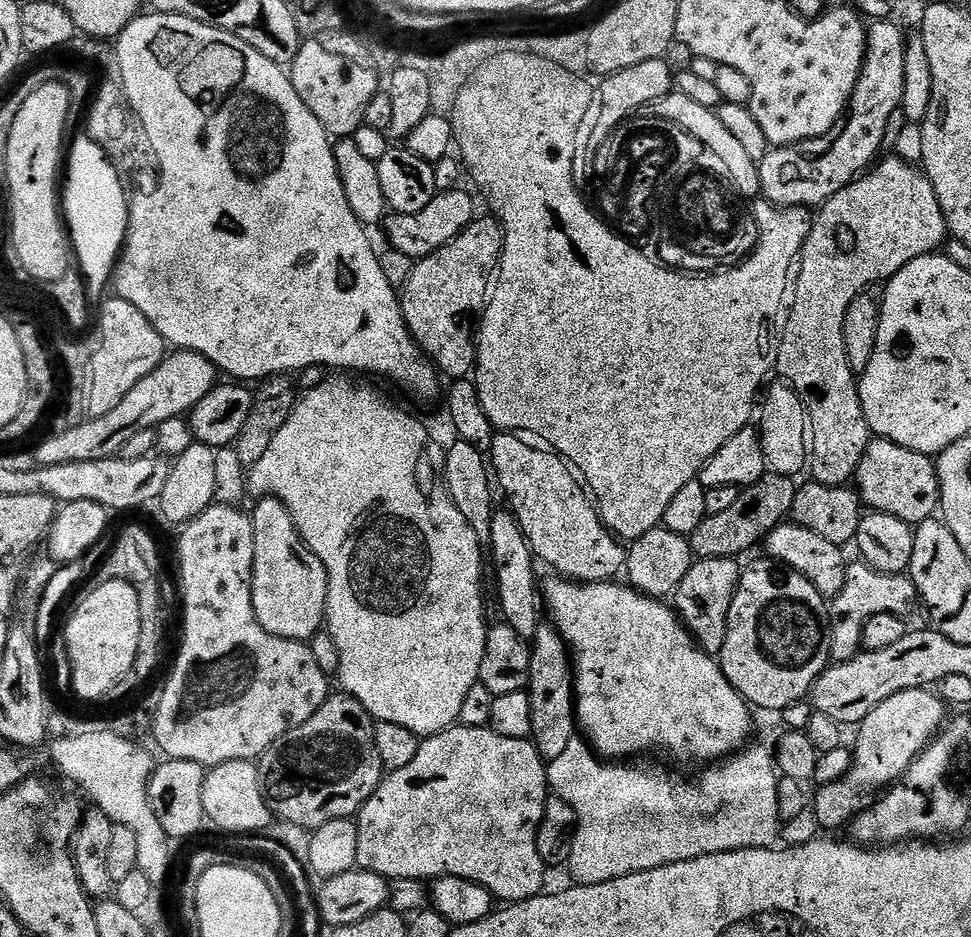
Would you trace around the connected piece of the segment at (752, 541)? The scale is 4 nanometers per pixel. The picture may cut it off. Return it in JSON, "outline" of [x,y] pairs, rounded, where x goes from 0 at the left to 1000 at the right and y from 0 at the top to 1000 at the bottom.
{"outline":[[[789,506],[771,521],[765,522],[756,540],[751,540],[745,549],[729,551],[723,561],[715,566],[711,574],[714,594],[717,598],[753,598],[762,596],[765,589],[772,588],[778,581],[786,582],[792,570],[813,554],[821,520],[821,513],[817,509]]]}

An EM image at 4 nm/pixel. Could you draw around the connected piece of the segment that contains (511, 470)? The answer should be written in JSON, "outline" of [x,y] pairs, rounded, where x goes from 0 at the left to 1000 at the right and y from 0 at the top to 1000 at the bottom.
{"outline":[[[546,459],[512,460],[507,466],[505,499],[514,524],[516,521],[523,528],[522,541],[531,550],[548,585],[548,592],[557,603],[565,602],[573,609],[570,612],[604,623],[630,621],[637,616],[634,615],[637,610],[640,614],[644,609],[647,601],[644,582],[626,567],[611,530],[598,517],[589,496],[571,480],[571,476],[566,476],[566,472],[562,472],[562,467]]]}

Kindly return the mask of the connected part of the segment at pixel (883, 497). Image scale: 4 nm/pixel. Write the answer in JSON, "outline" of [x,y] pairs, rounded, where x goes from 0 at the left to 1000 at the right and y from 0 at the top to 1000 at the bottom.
{"outline":[[[899,469],[894,475],[894,483],[888,489],[880,509],[881,520],[886,533],[897,545],[911,546],[924,551],[929,557],[945,560],[951,555],[959,555],[965,550],[968,541],[968,511],[964,505],[964,491],[941,480],[933,480],[916,470]]]}

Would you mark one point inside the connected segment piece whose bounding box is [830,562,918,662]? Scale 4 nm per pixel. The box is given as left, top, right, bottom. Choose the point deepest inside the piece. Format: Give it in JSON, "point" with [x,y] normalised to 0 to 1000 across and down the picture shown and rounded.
{"point":[893,632]}

